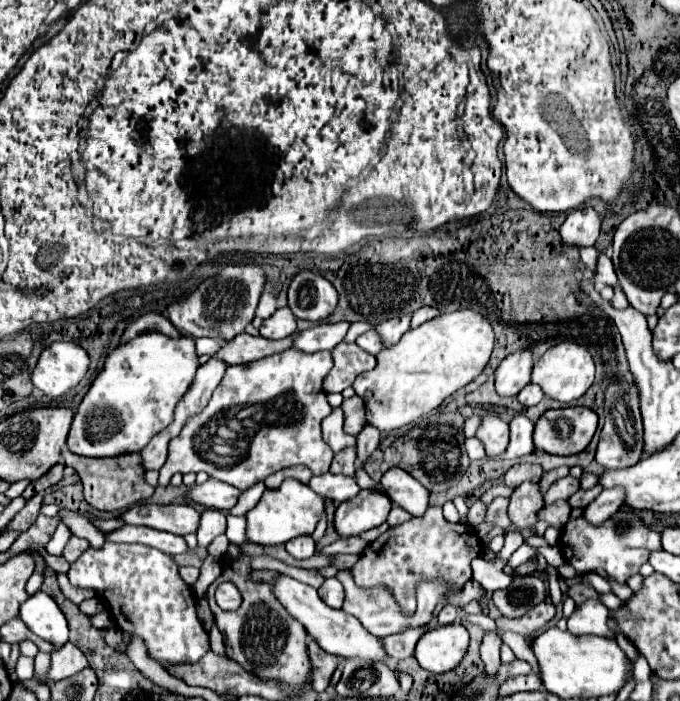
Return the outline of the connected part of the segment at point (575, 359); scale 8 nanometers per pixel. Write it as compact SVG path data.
M560 342L544 352L544 356L532 368L532 382L542 388L548 398L560 402L572 402L592 386L594 382L594 362L586 348L576 342Z

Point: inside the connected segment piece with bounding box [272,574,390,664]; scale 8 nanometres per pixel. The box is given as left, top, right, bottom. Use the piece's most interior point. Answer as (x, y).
(338, 633)

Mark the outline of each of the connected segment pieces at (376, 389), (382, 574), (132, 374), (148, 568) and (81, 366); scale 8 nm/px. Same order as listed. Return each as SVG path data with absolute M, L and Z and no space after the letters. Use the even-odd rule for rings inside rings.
M458 310L450 314L436 316L434 320L424 322L422 326L408 330L402 340L386 350L378 352L378 364L374 370L364 372L356 378L354 390L366 404L366 422L380 432L392 432L402 426L416 422L420 416L438 408L450 394L472 382L488 364L488 358L494 348L494 332L486 318L472 310Z
M428 508L424 516L412 518L404 524L388 528L378 540L368 544L360 554L360 560L352 566L354 582L360 588L386 586L402 608L402 614L414 612L414 586L420 580L444 578L456 586L462 586L472 578L470 570L470 538L474 530L464 524L450 524L442 516L442 508Z
M150 332L126 344L120 344L116 350L110 352L110 356L104 362L104 370L96 376L94 384L90 386L82 404L78 406L78 412L74 416L74 422L68 434L70 452L78 456L92 456L92 458L108 458L108 456L120 456L126 452L140 452L154 434L158 434L172 422L174 406L186 394L198 366L200 364L194 348L194 338L190 336L172 340L162 334Z
M106 542L102 548L88 548L70 564L72 586L104 596L118 630L144 640L148 654L168 666L198 662L209 650L209 635L196 614L196 596L180 578L172 556L142 544Z
M54 342L42 352L32 372L32 384L46 396L60 398L78 386L88 366L90 358L84 348L74 342Z

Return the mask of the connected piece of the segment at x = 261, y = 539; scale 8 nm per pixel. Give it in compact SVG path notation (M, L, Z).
M286 478L280 488L276 490L266 490L260 498L260 502L246 514L248 526L246 526L246 536L250 542L260 544L260 546L278 546L286 544L288 540L296 536L308 536L316 530L316 524L320 522L324 514L324 498L318 496L314 490L310 490L306 484Z

